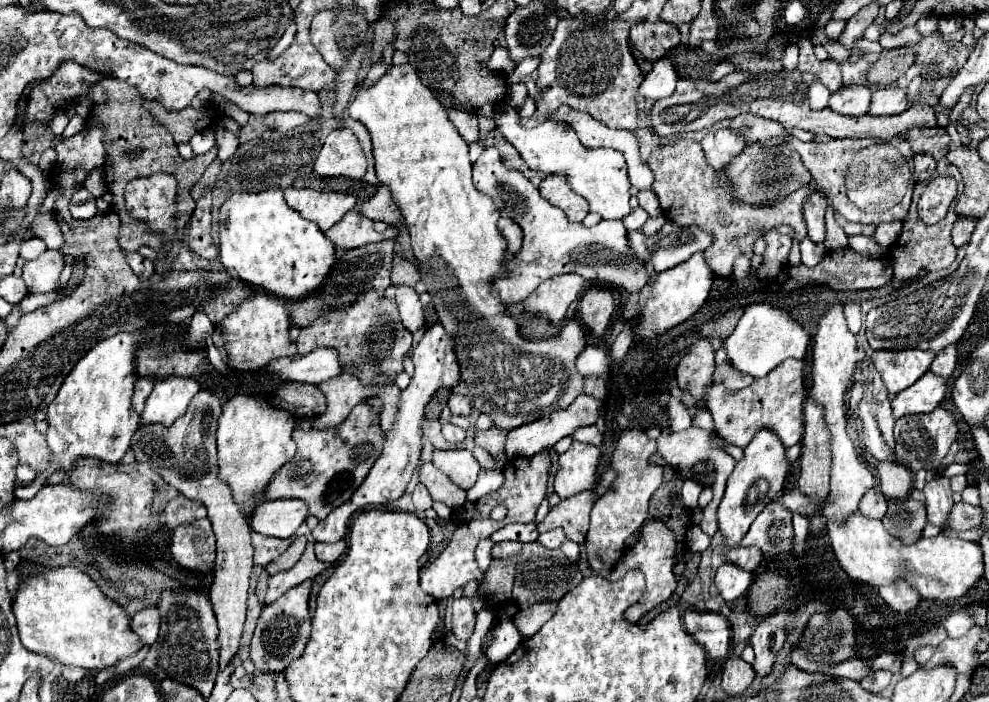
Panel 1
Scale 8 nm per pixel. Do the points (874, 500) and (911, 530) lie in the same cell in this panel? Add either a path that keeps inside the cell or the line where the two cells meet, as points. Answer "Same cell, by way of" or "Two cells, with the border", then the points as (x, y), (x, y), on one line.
Two cells, with the border (882, 520), (885, 516), (885, 513), (888, 511), (888, 500)

